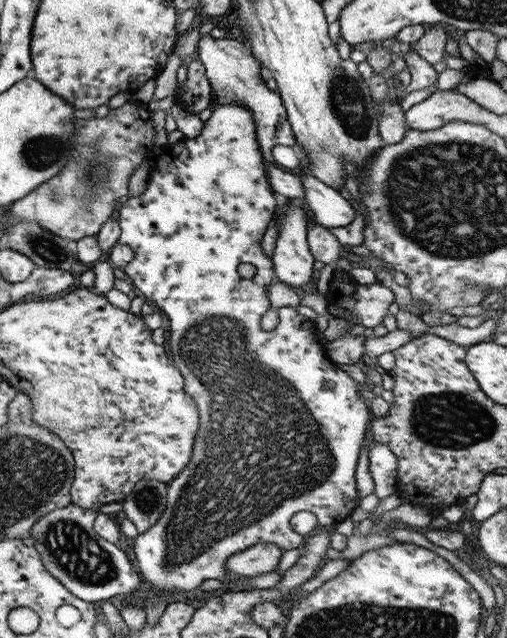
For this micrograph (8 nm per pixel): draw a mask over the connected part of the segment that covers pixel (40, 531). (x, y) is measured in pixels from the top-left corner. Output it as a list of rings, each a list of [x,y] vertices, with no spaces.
[[[69,503],[39,517],[29,533],[48,573],[74,597],[91,604],[104,602],[114,595],[132,593],[140,587],[141,582],[141,575],[134,571],[124,552],[116,545],[104,541],[94,531],[93,523],[97,513]]]

